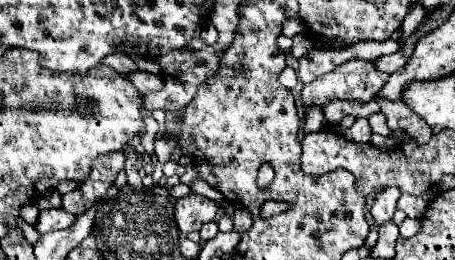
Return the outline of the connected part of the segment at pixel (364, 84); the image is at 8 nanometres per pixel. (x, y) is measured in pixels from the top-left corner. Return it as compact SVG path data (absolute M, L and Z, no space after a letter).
M351 59L343 65L339 65L335 71L325 73L321 77L317 77L313 83L305 85L301 91L301 103L303 103L303 111L307 113L311 107L319 107L323 109L325 103L335 101L335 99L357 99L357 101L371 101L387 83L389 75L387 73L377 71L373 67L371 61L363 61L363 59Z

